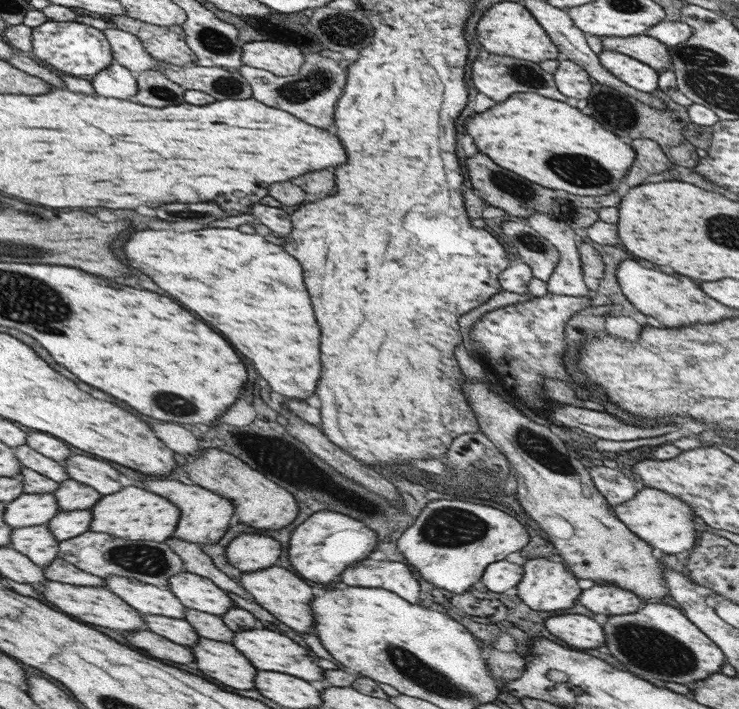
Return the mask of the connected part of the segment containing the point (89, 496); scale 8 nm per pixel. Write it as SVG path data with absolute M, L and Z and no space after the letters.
M72 479L59 482L58 488L52 493L57 497L62 511L90 509L102 498L94 488Z

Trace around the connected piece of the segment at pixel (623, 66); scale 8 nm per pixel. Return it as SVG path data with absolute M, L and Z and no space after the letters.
M604 49L599 56L602 66L622 83L644 93L659 93L659 74L642 61L630 58L621 52Z

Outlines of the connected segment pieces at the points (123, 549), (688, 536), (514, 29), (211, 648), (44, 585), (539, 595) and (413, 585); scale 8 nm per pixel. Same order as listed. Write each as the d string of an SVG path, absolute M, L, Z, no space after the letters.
M86 531L73 539L61 541L58 557L94 576L123 576L161 588L169 586L171 576L184 571L182 560L164 542L132 542L101 532Z
M644 487L630 500L611 509L636 536L666 554L675 554L682 558L697 540L693 508L685 500L657 488Z
M502 1L492 5L479 19L476 32L478 42L488 52L498 56L510 56L534 63L561 59L561 54L548 33L520 2Z
M200 637L195 645L189 647L194 654L194 664L196 670L200 670L202 674L230 686L230 688L238 688L238 690L250 690L254 688L254 676L256 676L256 668L244 658L244 655L236 650L232 643L225 643L209 638Z
M47 580L36 586L38 592L46 598L46 602L50 602L52 606L56 606L58 610L64 610L68 616L74 616L86 624L96 624L96 626L106 626L106 628L114 628L114 630L130 630L145 629L145 619L138 609L128 604L122 598L118 598L117 593L110 592L105 586L76 586L55 580Z
M532 558L524 562L524 574L516 586L518 596L532 610L564 610L580 596L578 580L558 562Z
M368 557L346 568L340 578L348 586L385 588L412 604L418 604L421 600L420 583L412 576L410 568L402 562L374 562Z

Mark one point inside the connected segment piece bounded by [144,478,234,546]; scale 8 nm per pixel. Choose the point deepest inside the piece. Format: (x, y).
(205, 516)

